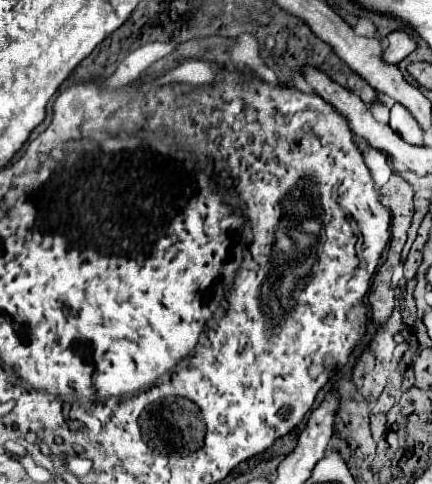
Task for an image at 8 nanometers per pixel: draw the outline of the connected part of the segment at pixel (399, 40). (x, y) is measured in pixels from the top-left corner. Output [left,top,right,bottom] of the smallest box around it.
[382,31,416,65]

